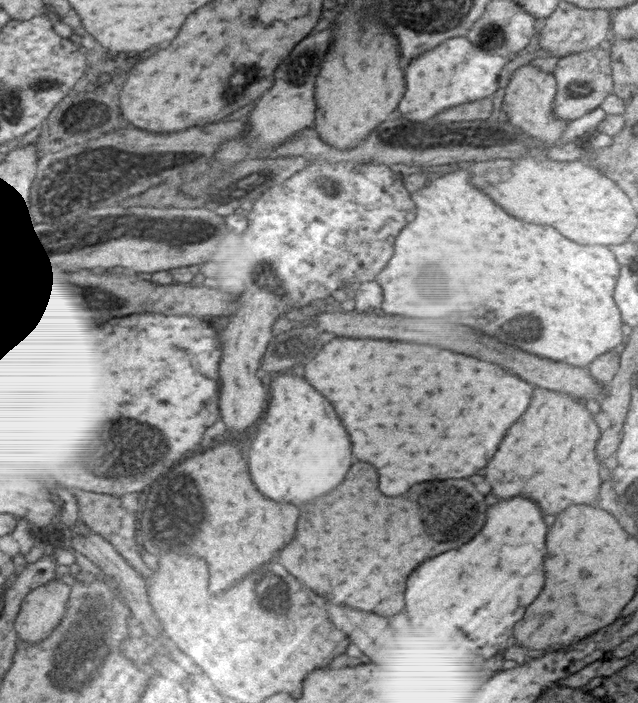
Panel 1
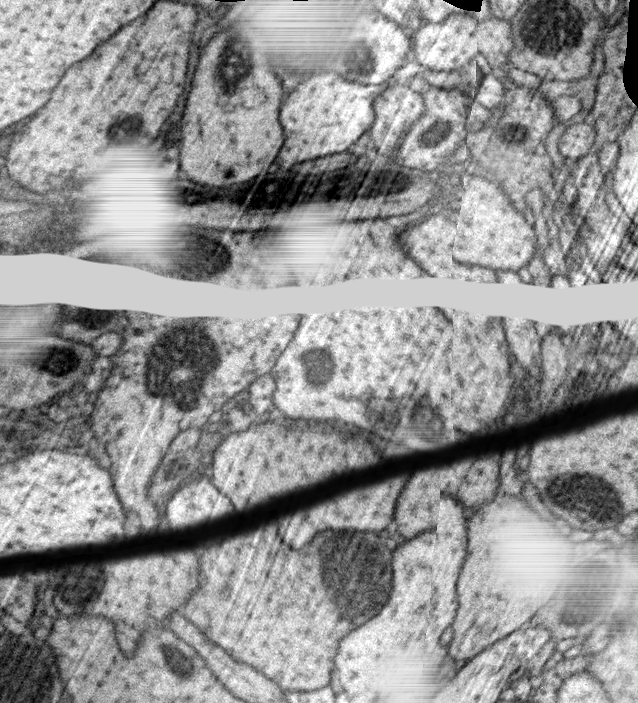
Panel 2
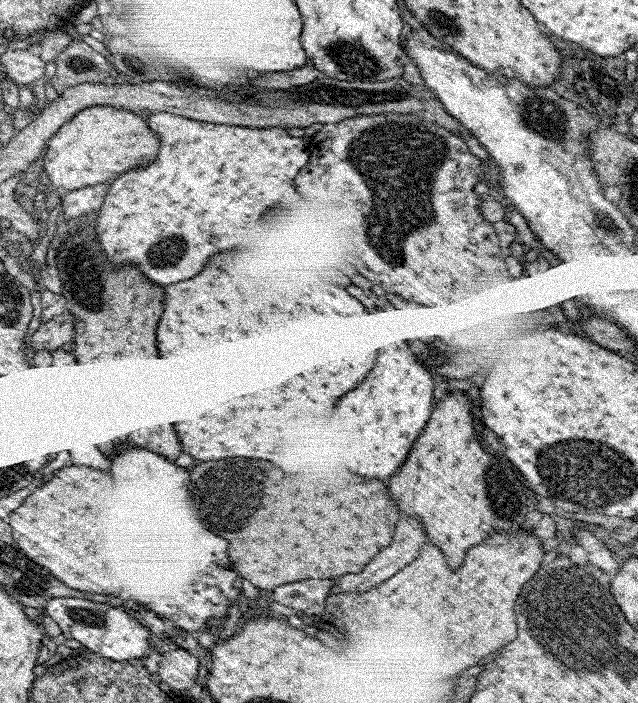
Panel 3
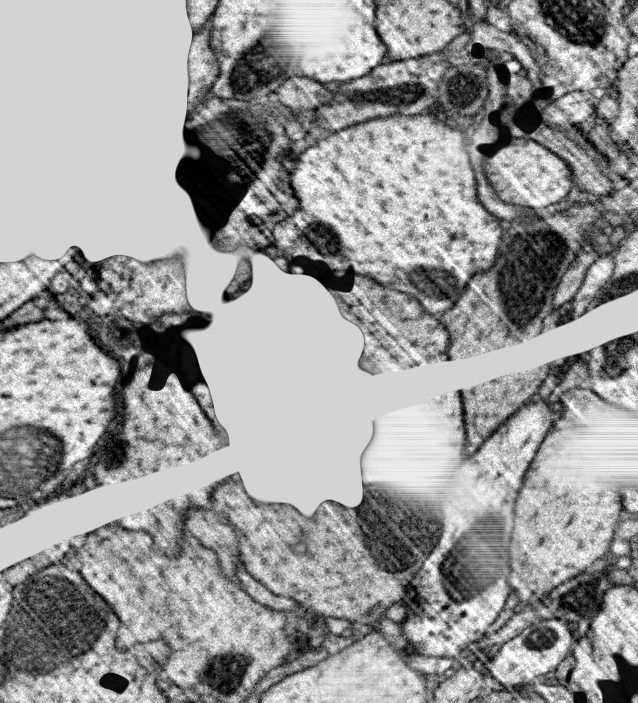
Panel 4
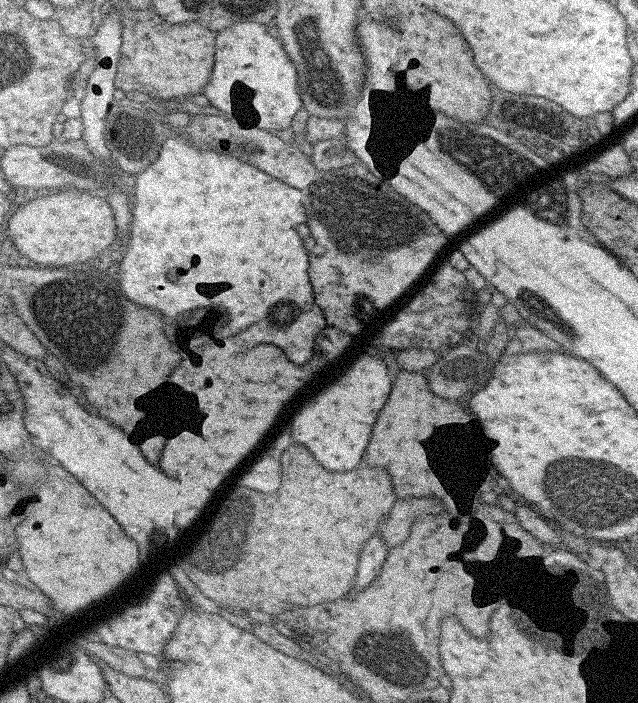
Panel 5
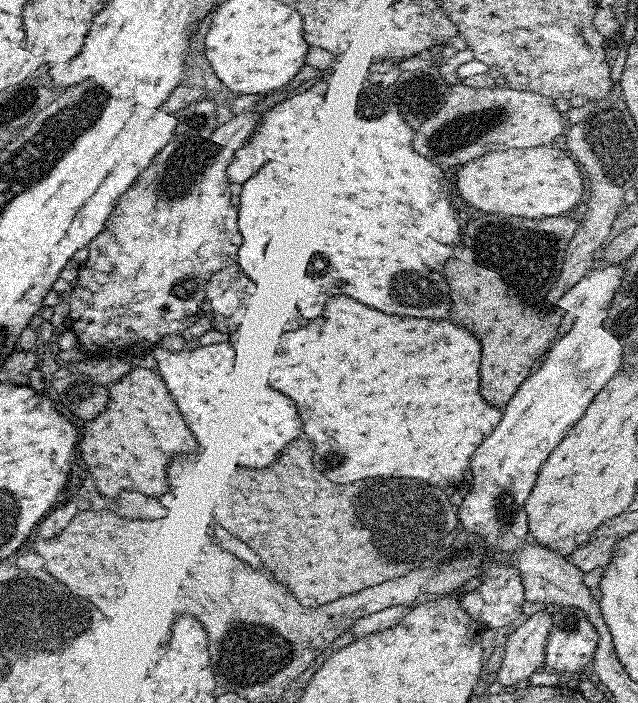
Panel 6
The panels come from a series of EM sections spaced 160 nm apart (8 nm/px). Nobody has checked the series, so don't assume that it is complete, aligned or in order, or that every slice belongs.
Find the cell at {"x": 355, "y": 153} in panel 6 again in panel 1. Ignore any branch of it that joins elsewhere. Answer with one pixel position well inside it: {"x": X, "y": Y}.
{"x": 462, "y": 260}

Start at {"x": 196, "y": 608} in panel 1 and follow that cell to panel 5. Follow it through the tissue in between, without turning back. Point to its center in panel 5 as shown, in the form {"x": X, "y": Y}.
{"x": 387, "y": 641}

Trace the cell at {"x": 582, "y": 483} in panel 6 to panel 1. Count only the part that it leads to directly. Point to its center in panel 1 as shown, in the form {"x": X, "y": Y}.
{"x": 592, "y": 567}

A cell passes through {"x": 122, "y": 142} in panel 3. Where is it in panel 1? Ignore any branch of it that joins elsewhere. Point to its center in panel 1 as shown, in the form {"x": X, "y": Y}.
{"x": 589, "y": 209}

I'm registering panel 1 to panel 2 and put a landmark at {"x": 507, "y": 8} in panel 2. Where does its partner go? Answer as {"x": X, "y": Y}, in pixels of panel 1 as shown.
{"x": 635, "y": 16}

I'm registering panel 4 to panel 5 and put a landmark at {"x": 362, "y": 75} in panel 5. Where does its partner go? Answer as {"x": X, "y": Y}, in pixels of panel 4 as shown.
{"x": 227, "y": 38}

